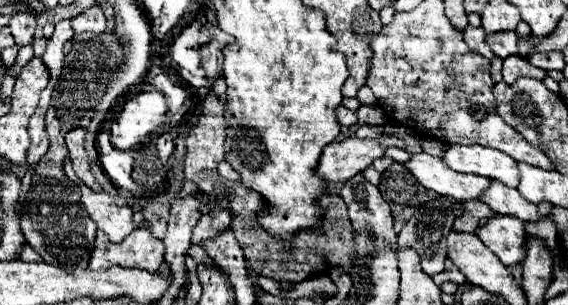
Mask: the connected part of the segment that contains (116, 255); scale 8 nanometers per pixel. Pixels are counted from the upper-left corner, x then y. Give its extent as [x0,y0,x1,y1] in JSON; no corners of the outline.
[88,228,164,272]

